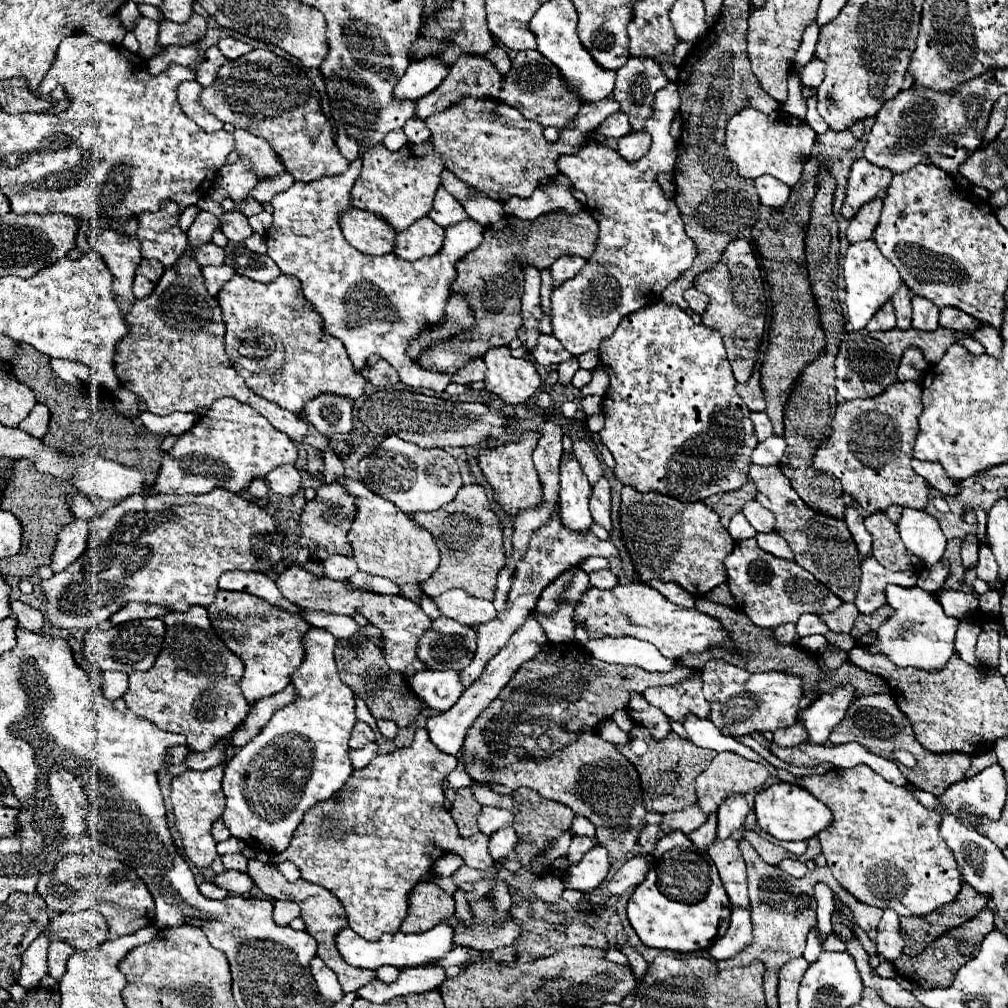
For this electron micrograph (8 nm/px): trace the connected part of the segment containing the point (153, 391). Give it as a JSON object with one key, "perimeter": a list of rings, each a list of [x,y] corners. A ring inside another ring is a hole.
{"perimeter":[[[198,212],[186,232],[190,244],[188,250],[172,268],[164,270],[150,298],[134,302],[126,316],[128,334],[118,342],[114,356],[116,376],[124,388],[146,402],[152,414],[164,416],[172,412],[194,412],[200,406],[210,406],[222,396],[232,396],[250,404],[290,440],[306,442],[308,424],[296,414],[254,394],[244,378],[238,376],[224,352],[222,310],[216,298],[208,294],[200,266],[194,260],[194,250],[210,242],[214,230],[218,230],[218,218],[210,212]]]}

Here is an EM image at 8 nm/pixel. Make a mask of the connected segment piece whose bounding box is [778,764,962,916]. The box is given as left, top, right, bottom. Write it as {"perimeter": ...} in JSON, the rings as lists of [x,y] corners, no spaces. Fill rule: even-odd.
{"perimeter":[[[858,764],[854,768],[832,768],[824,776],[806,778],[794,778],[790,772],[778,770],[778,778],[784,782],[792,780],[794,784],[802,784],[802,788],[812,792],[832,810],[832,822],[818,834],[818,840],[834,878],[854,898],[868,906],[892,908],[898,916],[926,916],[956,900],[962,888],[962,876],[948,844],[940,836],[942,818],[936,810],[930,810],[914,800],[904,786],[886,782],[866,764]]]}

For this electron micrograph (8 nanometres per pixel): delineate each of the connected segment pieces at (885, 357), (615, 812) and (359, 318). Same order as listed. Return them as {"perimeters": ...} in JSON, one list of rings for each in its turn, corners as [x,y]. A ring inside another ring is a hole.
{"perimeters":[[[[938,328],[934,332],[922,332],[922,330],[886,330],[886,332],[868,332],[858,330],[842,336],[840,350],[836,356],[836,390],[844,400],[854,398],[872,398],[882,394],[890,384],[896,382],[896,370],[898,362],[902,358],[902,352],[906,348],[918,347],[924,352],[924,358],[929,364],[936,364],[944,352],[950,348],[950,344],[958,338],[958,334],[950,334],[946,328]]],[[[584,732],[580,738],[548,758],[528,758],[508,764],[502,770],[492,770],[480,756],[464,756],[464,768],[476,782],[498,782],[506,788],[532,788],[540,796],[572,808],[578,816],[588,818],[596,826],[596,838],[610,850],[610,860],[624,858],[636,844],[644,824],[646,810],[640,800],[638,774],[616,746],[602,740],[596,732]]],[[[354,160],[344,174],[314,182],[294,182],[290,190],[278,194],[272,202],[274,222],[266,232],[266,254],[280,266],[282,274],[292,274],[300,280],[304,298],[322,318],[322,332],[342,340],[354,370],[362,372],[366,358],[378,354],[396,368],[400,382],[412,388],[444,392],[450,382],[470,384],[482,380],[482,358],[470,360],[460,372],[438,374],[422,370],[416,360],[408,360],[406,344],[428,326],[438,324],[444,316],[450,282],[456,278],[454,264],[480,246],[484,226],[472,218],[446,226],[446,244],[442,246],[442,252],[414,262],[402,262],[400,258],[394,258],[394,254],[362,254],[346,242],[338,226],[338,214],[352,208],[350,186],[360,170],[362,160]]]]}

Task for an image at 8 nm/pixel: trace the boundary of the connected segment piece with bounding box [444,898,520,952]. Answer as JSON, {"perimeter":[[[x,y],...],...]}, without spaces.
{"perimeter":[[[472,898],[472,924],[462,924],[458,916],[450,916],[444,922],[454,928],[454,946],[472,948],[478,952],[492,952],[502,946],[510,946],[520,934],[520,924],[510,918],[506,926],[490,926],[490,902],[486,898]]]}

